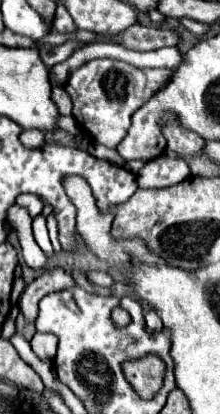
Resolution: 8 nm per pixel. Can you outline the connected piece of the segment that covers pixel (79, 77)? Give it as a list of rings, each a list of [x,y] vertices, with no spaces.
[[[94,58],[84,62],[74,74],[70,74],[66,82],[66,92],[72,96],[74,102],[74,118],[78,126],[86,128],[94,142],[104,144],[108,148],[117,148],[118,144],[128,132],[132,122],[132,114],[144,106],[152,94],[166,86],[172,78],[172,70],[152,70],[152,68],[136,68],[122,60],[112,58]]]

